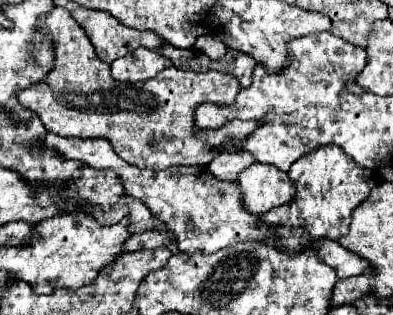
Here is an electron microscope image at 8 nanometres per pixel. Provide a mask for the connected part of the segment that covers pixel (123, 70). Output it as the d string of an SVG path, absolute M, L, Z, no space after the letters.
M137 48L135 52L115 60L111 64L111 76L119 82L141 82L153 78L157 72L171 66L171 60L159 56L157 50Z

